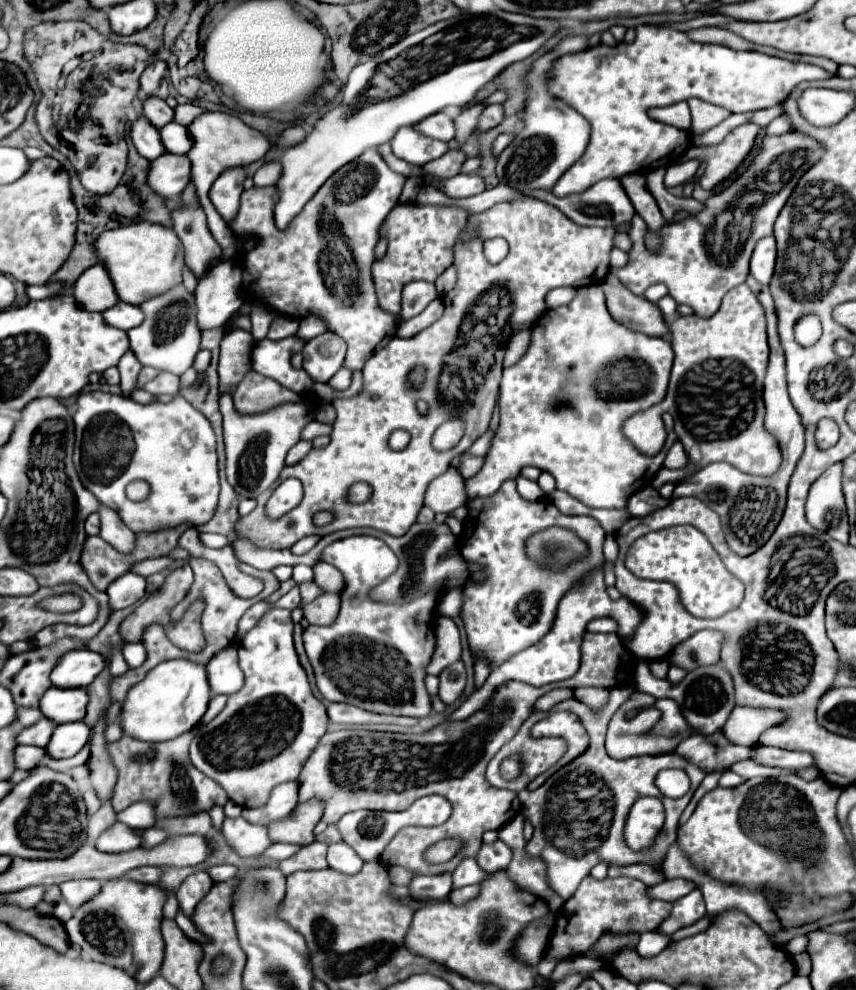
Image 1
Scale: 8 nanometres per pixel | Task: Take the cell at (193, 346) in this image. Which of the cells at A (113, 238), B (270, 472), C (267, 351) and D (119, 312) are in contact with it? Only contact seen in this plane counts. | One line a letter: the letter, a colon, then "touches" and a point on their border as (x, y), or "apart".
A: touches (161, 293)
B: apart
C: apart
D: touches (142, 321)

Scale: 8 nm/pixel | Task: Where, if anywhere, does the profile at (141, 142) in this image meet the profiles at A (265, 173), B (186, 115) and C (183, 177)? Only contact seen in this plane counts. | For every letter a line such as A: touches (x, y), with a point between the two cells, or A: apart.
A: apart
B: apart
C: touches (158, 157)

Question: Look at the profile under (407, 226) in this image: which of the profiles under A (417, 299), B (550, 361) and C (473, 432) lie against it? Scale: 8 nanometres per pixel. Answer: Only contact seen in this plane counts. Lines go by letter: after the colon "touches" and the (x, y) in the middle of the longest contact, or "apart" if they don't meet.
A: touches (406, 285)
B: apart
C: touches (453, 251)

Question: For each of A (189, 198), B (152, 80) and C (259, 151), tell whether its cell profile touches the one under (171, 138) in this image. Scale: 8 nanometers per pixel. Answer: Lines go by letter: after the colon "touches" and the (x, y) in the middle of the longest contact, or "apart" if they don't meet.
A: apart
B: apart
C: touches (190, 140)

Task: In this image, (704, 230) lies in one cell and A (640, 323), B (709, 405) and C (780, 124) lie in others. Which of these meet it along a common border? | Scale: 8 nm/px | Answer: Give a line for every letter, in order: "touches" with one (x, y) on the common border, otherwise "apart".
A: touches (625, 285)
B: touches (720, 303)
C: touches (777, 134)

